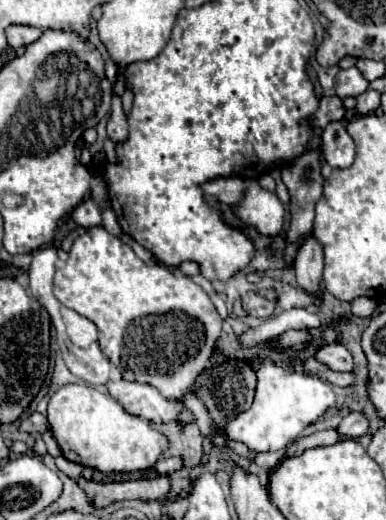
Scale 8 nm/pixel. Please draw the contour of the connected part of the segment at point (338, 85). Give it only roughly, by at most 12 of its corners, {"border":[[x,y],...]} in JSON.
{"border":[[356,66],[334,78],[338,98],[358,96],[368,80]]}

